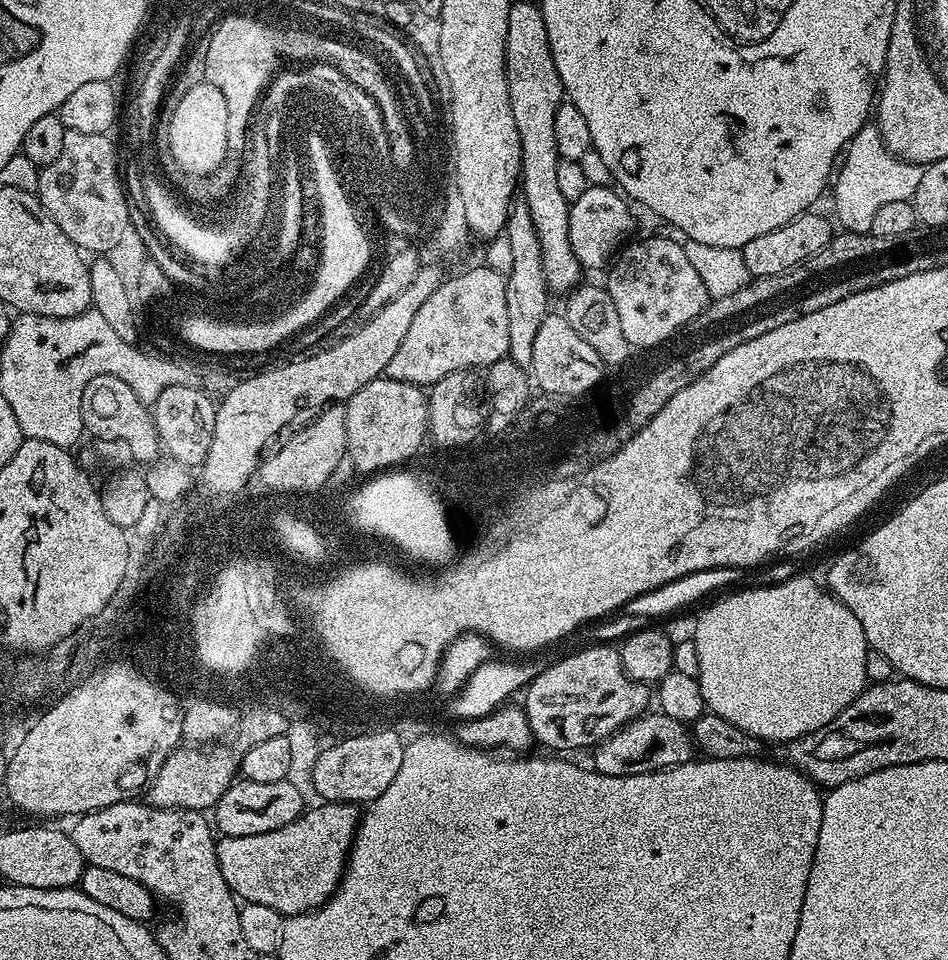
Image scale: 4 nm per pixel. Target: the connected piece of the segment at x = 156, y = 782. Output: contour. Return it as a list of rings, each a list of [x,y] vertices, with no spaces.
[[[180,746],[155,769],[148,788],[147,803],[154,808],[194,808],[208,810],[238,776],[238,756],[228,748],[216,746]]]

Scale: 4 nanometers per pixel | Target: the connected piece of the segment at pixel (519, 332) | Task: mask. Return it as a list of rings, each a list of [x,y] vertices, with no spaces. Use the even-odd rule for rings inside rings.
[[[523,202],[513,203],[502,236],[510,242],[510,250],[514,250],[514,270],[510,270],[506,278],[506,323],[510,325],[508,356],[518,362],[518,366],[527,369],[532,362],[531,354],[538,328],[544,316],[550,312],[550,293],[542,270],[542,246],[538,242],[538,230],[534,230],[534,218],[530,218],[530,210]]]

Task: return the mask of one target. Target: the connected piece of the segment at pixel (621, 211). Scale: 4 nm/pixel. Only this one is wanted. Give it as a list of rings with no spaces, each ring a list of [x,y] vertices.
[[[589,186],[586,194],[570,205],[570,244],[581,269],[600,268],[604,263],[607,265],[621,251],[622,245],[632,236],[632,212],[628,207],[629,201],[612,186]]]

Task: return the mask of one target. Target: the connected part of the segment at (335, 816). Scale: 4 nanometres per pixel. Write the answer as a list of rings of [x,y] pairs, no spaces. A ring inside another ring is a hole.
[[[317,803],[317,808],[309,807],[294,822],[282,826],[278,830],[270,830],[266,834],[253,836],[220,836],[216,842],[218,866],[222,870],[222,878],[226,878],[226,886],[241,901],[270,906],[270,910],[278,910],[281,916],[303,916],[323,906],[340,887],[340,880],[348,862],[348,853],[352,851],[358,827],[358,808],[354,804]]]

